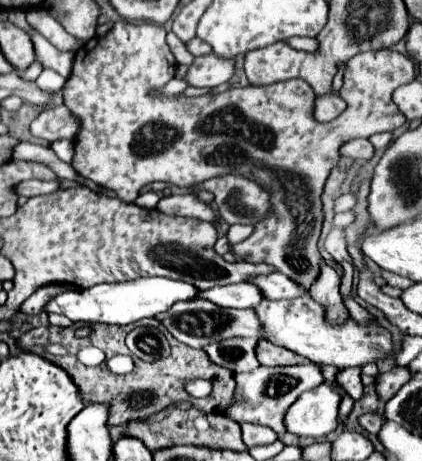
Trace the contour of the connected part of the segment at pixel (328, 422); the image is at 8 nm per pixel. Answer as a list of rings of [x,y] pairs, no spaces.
[[[322,383],[316,389],[306,391],[300,399],[288,409],[286,427],[290,433],[300,437],[326,437],[338,427],[338,407],[340,393],[334,385]]]

